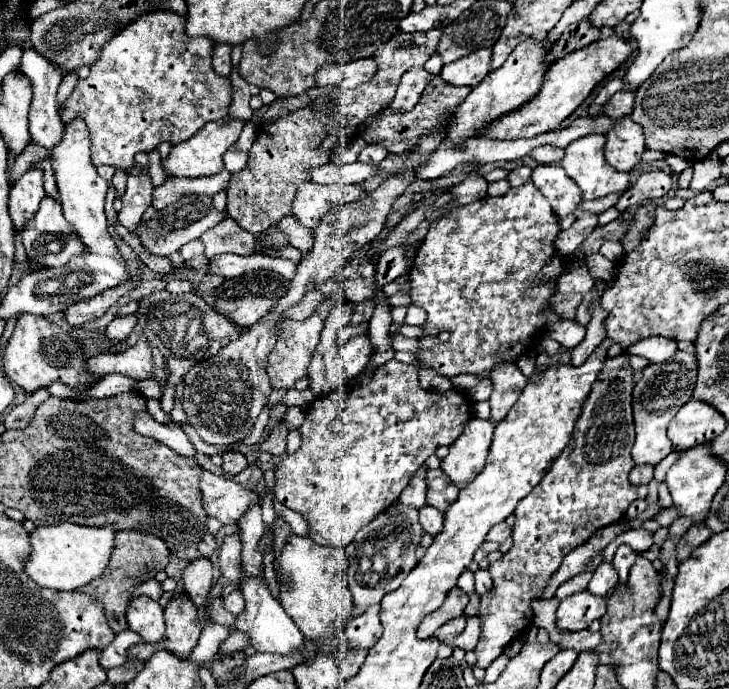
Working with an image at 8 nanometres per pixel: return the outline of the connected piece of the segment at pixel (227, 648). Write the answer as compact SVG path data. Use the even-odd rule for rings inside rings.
M234 632L234 634L230 634L230 636L222 642L222 646L220 646L220 650L218 650L218 660L222 660L222 658L226 658L228 654L238 652L238 650L242 650L242 648L246 648L246 646L248 646L248 636L244 636L242 632Z

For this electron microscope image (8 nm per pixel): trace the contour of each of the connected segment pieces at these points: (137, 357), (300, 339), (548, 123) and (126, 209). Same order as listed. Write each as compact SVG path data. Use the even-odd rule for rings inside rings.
M141 338L138 344L128 348L122 354L98 354L86 362L86 370L96 376L108 374L124 374L136 382L154 378L154 358L148 342Z
M340 290L336 296L326 298L324 304L322 304L322 308L316 310L316 314L314 314L312 318L308 318L308 320L304 320L304 322L294 322L294 320L282 322L280 340L276 342L276 348L274 348L274 352L270 354L270 358L268 358L268 368L266 368L266 372L268 372L268 376L270 376L270 384L272 384L274 390L288 390L288 388L294 386L296 380L306 378L306 368L308 368L310 358L312 358L312 354L314 354L314 350L316 350L316 346L318 346L318 342L320 342L320 332L322 332L322 328L324 328L324 320L326 320L330 308L332 308L334 304L342 304L344 300L346 300L346 294Z
M614 34L600 38L576 52L566 54L564 58L556 60L556 64L552 64L552 68L548 70L548 76L544 76L544 84L540 92L532 100L486 124L480 136L490 140L518 140L518 138L532 138L548 130L556 130L560 122L568 118L584 102L584 98L594 90L594 86L606 74L616 70L630 54L632 54L632 46L624 38Z
M134 164L128 170L126 190L122 194L122 210L118 212L118 220L132 232L134 226L142 220L144 210L152 204L154 184L148 174L148 168Z

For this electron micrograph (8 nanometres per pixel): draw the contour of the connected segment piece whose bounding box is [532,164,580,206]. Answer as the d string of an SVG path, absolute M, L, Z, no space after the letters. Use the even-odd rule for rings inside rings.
M552 164L536 166L532 172L532 182L540 188L540 192L544 192L550 206L554 206L554 196L566 196L566 198L580 196L576 184L572 184L572 178L568 178L564 168L560 166L552 166Z

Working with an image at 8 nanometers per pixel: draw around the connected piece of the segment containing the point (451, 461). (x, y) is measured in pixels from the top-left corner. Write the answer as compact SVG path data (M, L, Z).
M472 418L450 446L450 452L442 460L440 468L454 484L458 484L458 488L472 480L472 476L476 476L476 472L484 466L492 442L492 430L494 424L490 420Z

